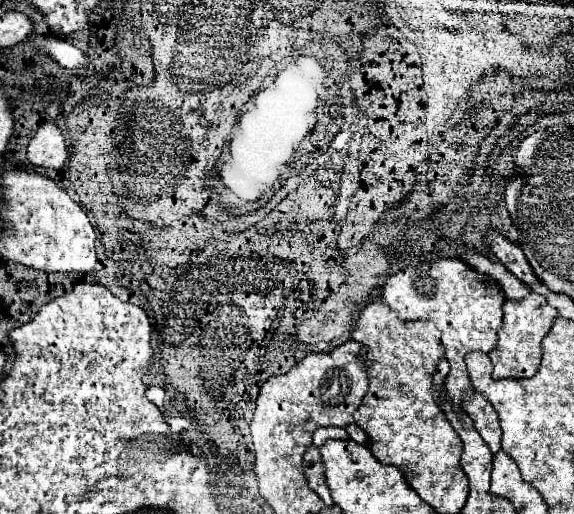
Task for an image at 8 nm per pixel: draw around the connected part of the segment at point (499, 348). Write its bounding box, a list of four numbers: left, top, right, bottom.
[489,293,557,377]

